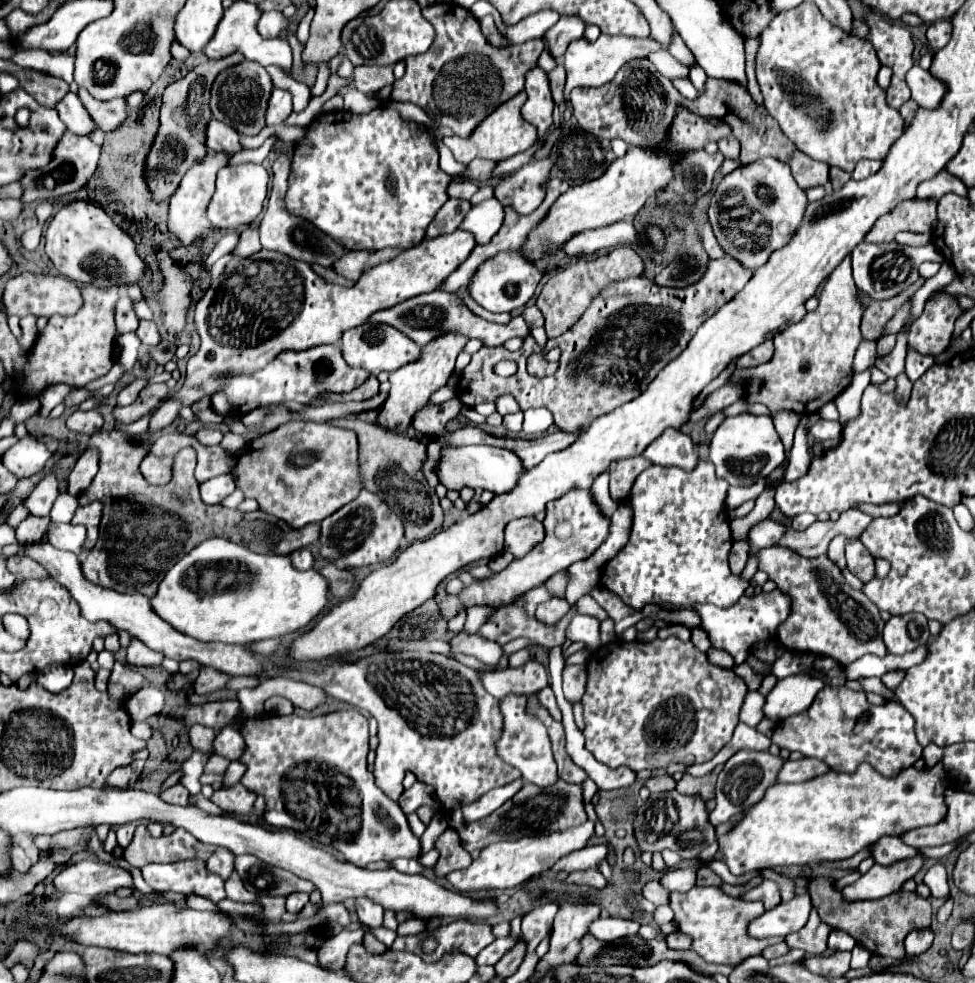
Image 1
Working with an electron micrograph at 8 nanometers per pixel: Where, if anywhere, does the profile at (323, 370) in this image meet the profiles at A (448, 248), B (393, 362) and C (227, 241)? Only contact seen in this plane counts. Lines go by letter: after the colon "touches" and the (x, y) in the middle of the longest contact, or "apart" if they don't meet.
A: touches (276, 357)
B: touches (349, 364)
C: apart

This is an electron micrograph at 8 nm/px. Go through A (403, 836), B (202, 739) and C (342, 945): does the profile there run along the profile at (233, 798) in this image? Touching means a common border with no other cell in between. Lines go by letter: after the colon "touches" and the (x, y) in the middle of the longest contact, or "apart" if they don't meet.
A: touches (247, 788)
B: apart
C: apart

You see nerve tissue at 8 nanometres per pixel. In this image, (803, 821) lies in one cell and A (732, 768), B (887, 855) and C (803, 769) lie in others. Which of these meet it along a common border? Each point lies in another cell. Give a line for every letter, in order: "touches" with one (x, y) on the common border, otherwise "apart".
A: touches (761, 798)
B: touches (887, 835)
C: touches (803, 780)

